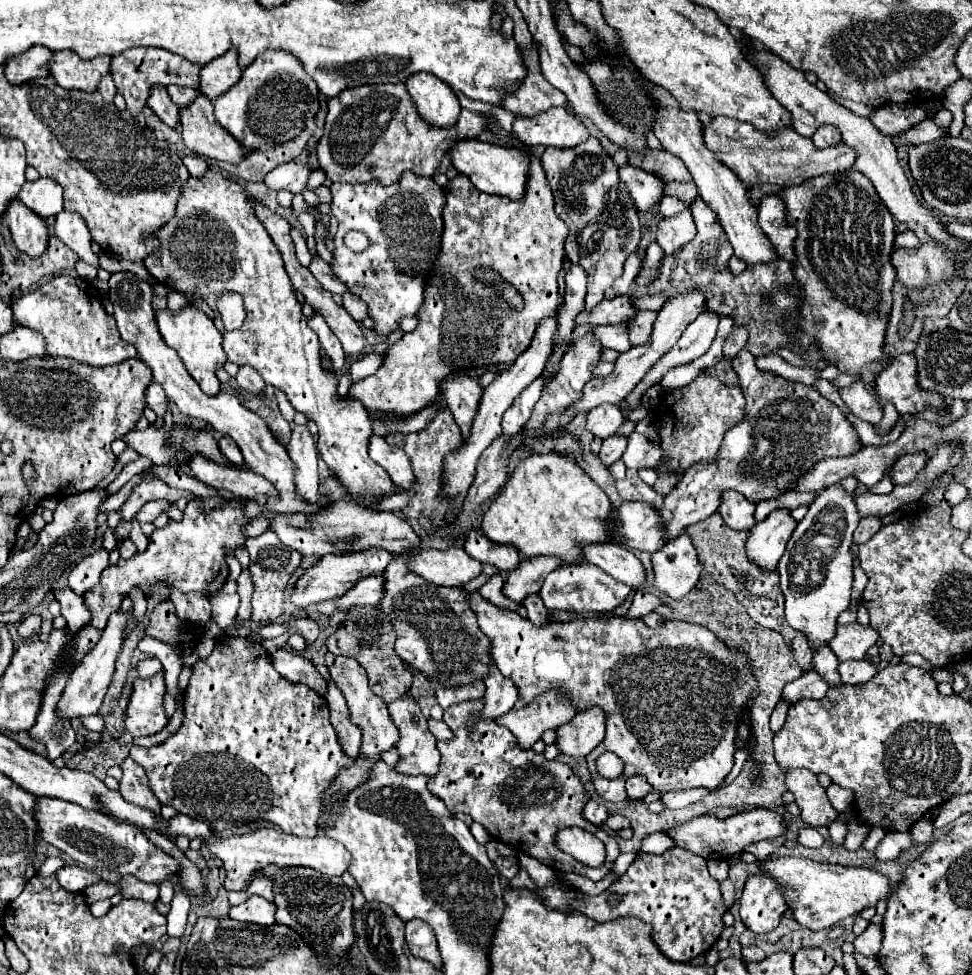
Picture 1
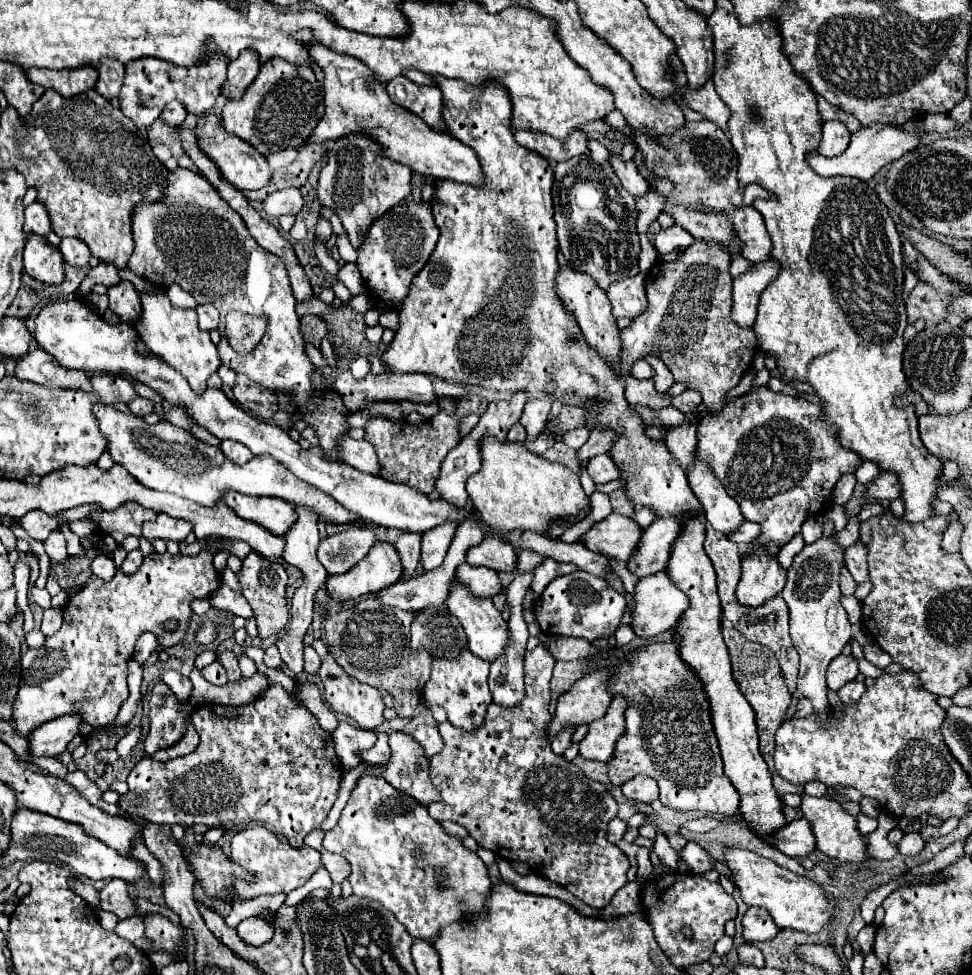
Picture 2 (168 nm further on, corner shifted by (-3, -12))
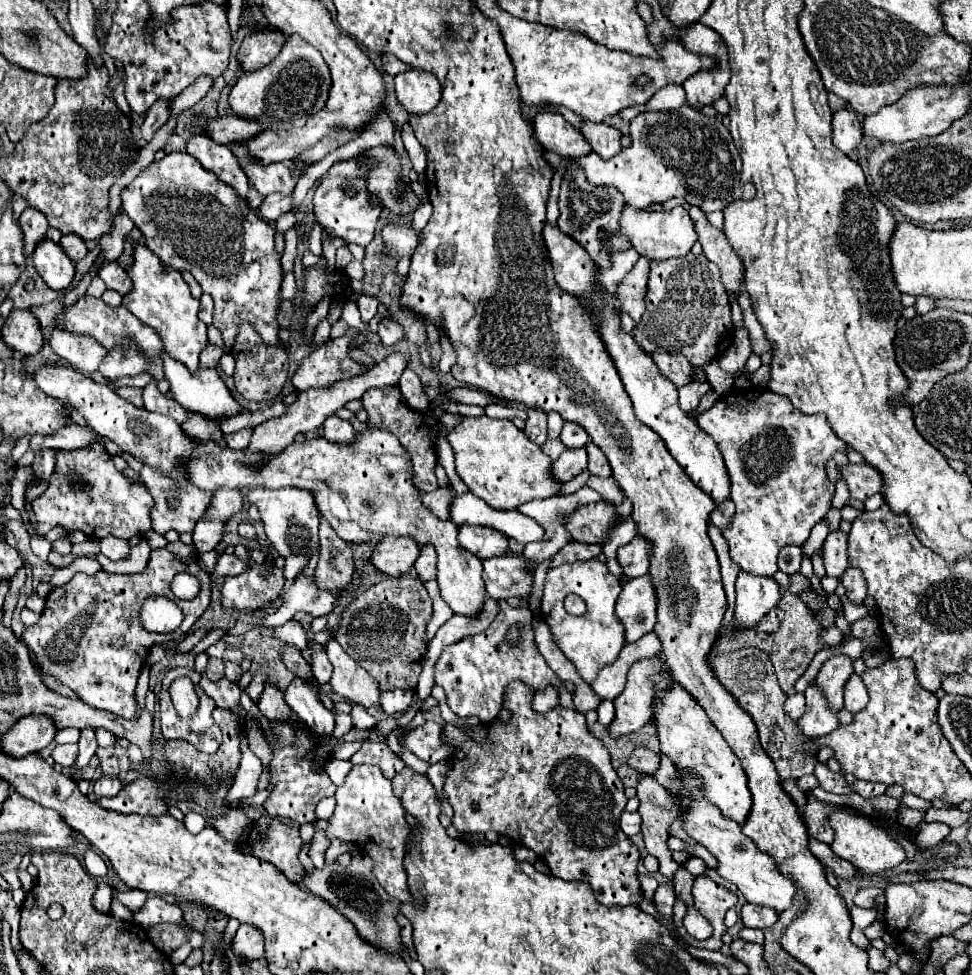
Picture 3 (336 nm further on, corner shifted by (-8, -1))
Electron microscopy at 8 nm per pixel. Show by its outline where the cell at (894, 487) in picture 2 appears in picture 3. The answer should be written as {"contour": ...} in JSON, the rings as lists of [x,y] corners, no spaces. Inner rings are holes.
{"contour":[[[846,464],[846,466],[838,466],[842,480],[846,482],[850,496],[854,500],[866,500],[872,494],[880,492],[880,474],[876,474],[876,470],[872,470],[872,466],[868,464]]]}

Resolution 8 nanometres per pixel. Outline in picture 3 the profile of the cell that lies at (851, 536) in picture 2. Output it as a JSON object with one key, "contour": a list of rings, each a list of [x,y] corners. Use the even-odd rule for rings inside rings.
{"contour":[[[842,530],[828,534],[824,548],[822,548],[822,560],[824,560],[824,568],[826,568],[828,576],[840,578],[844,574],[844,570],[848,568],[848,554],[846,554],[848,542],[846,540],[848,540],[848,536]]]}

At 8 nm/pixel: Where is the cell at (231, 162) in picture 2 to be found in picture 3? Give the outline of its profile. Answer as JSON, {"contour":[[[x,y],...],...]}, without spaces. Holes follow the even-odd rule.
{"contour":[[[240,144],[230,146],[238,162],[242,164],[244,174],[248,176],[250,184],[262,194],[268,196],[272,192],[280,192],[284,196],[290,196],[296,178],[292,176],[288,164],[272,164],[272,166],[260,166],[260,162],[252,162],[252,158],[244,158],[244,150],[240,150]]]}

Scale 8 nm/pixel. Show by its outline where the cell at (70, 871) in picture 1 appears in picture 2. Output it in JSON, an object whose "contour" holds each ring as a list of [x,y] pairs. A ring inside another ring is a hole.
{"contour":[[[109,881],[103,889],[99,889],[99,901],[103,911],[115,913],[119,919],[135,915],[135,905],[127,893],[127,883],[125,881]]]}

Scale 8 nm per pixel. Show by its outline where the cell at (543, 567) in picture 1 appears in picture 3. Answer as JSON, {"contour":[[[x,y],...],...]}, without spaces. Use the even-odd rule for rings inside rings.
{"contour":[[[568,542],[552,560],[550,566],[560,566],[568,562],[578,562],[578,560],[590,560],[596,558],[602,552],[600,544],[584,544],[584,542]]]}

